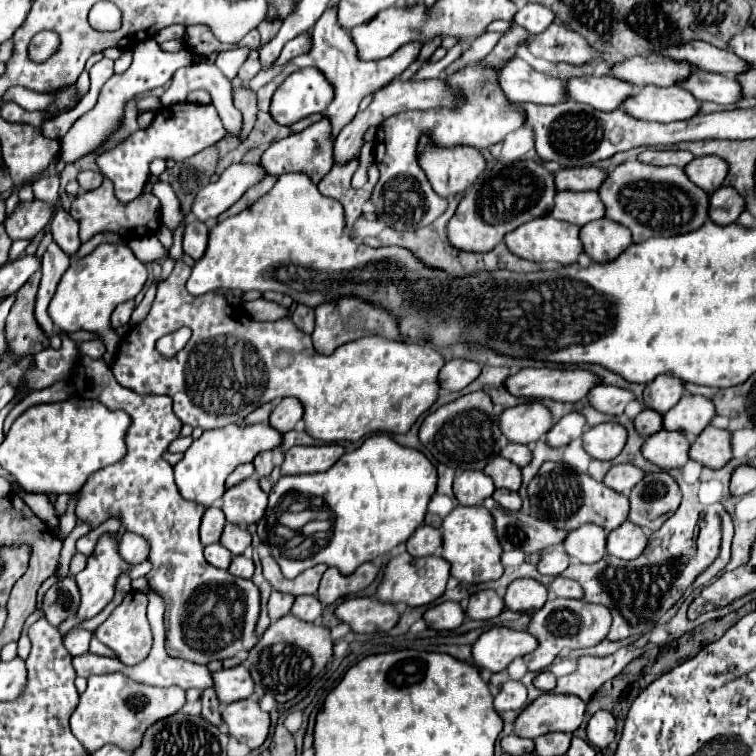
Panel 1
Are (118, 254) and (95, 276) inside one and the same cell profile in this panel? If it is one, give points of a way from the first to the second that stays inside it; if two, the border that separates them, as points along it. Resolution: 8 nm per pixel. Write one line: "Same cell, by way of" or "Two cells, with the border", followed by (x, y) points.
Same cell, by way of (108, 268)

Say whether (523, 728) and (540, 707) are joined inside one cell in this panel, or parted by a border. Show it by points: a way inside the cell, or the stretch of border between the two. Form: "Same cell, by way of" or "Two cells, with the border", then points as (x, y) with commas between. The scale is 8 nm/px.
Same cell, by way of (533, 721)

